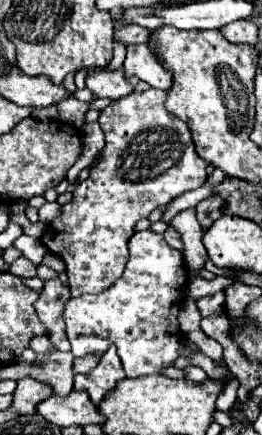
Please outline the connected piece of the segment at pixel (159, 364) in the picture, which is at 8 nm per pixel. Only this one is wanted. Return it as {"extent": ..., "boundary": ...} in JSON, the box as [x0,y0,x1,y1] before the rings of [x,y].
{"extent":[64,230,186,378],"boundary":[[[152,230],[136,232],[130,242],[130,258],[126,264],[126,270],[120,280],[116,280],[110,288],[98,292],[98,294],[84,294],[78,298],[72,298],[66,304],[64,320],[66,320],[66,334],[72,344],[70,352],[76,358],[82,358],[86,354],[98,354],[102,356],[112,344],[118,350],[118,356],[124,364],[128,378],[138,378],[146,374],[160,374],[164,368],[172,366],[178,358],[178,348],[182,344],[182,334],[178,326],[178,312],[186,298],[186,266],[184,258],[178,250],[168,246],[162,234],[154,234]]]}

